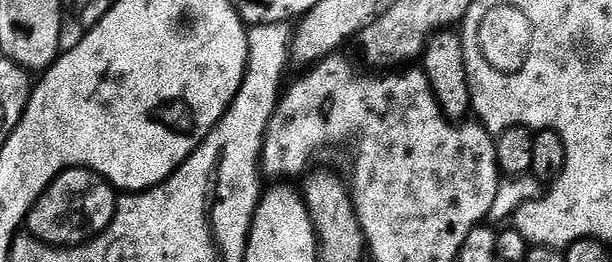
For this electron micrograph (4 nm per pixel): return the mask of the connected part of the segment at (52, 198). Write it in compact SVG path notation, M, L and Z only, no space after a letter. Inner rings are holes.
M72 168L57 176L47 191L35 201L25 228L36 240L52 246L74 246L106 232L115 217L117 192L101 176L86 168Z

